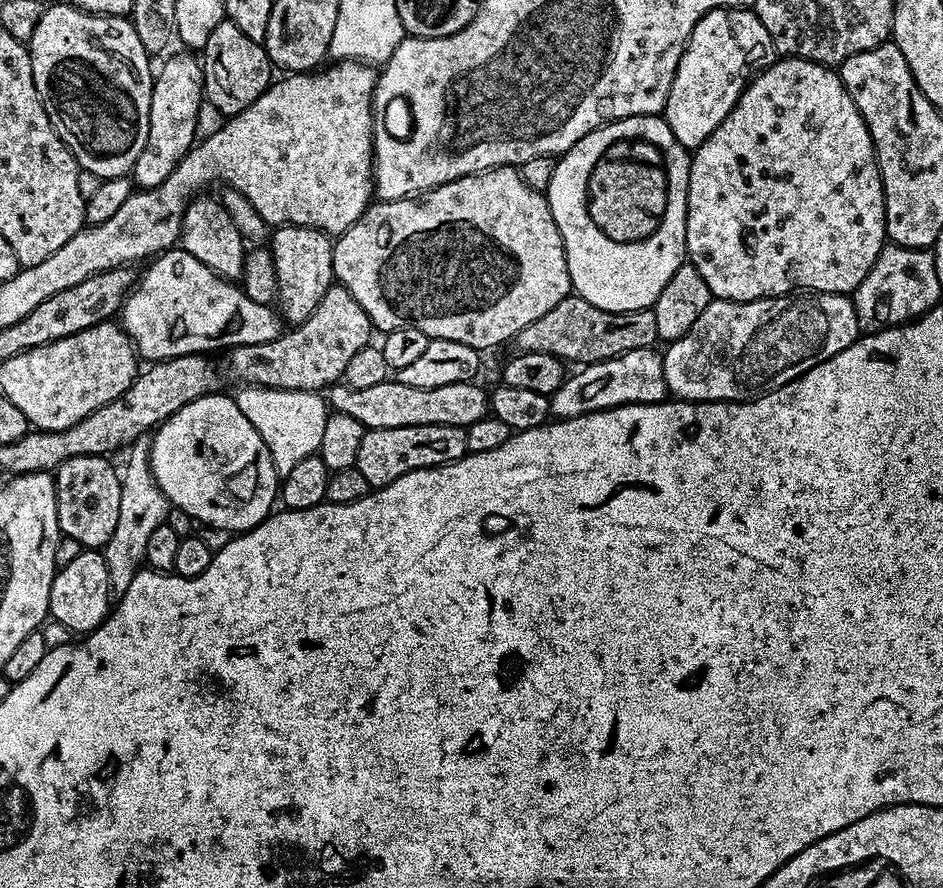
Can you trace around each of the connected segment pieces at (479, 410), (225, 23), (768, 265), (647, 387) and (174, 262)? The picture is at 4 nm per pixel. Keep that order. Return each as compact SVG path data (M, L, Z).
M389 378L378 382L378 386L354 390L349 384L337 382L327 389L326 399L332 412L350 414L350 418L358 418L358 422L362 422L365 429L402 426L458 426L465 429L490 412L489 393L483 392L478 385L479 383L467 380L450 382L450 386L419 388L406 386L395 378Z
M226 18L211 31L202 49L202 63L207 107L217 108L224 118L237 116L246 110L246 106L253 104L274 80L274 65L263 43L246 38L246 34Z
M797 56L773 59L767 67L757 71L748 81L738 102L730 110L730 114L726 114L718 130L714 130L714 134L710 134L710 138L706 138L706 142L702 142L702 146L698 146L691 153L686 218L687 259L696 267L698 274L702 274L702 279L706 281L706 286L710 286L715 299L746 302L787 296L793 291L791 288L800 288L796 290L807 290L809 293L855 293L858 285L866 278L866 274L870 274L874 262L885 246L884 187L876 161L876 148L872 144L870 130L858 106L854 106L846 86L840 80L839 71L833 70L829 65L803 60Z
M655 347L642 350L630 350L621 356L615 356L609 360L603 360L597 364L589 364L576 370L576 373L565 379L561 388L554 393L552 401L552 416L569 420L575 416L581 416L587 412L600 412L603 408L617 408L623 404L659 404L669 395L666 386L666 374L664 373L664 358Z
M183 247L159 253L148 266L122 305L124 333L145 361L212 354L215 348L227 350L237 344L261 344L273 339L274 332L268 328L240 328L238 321L228 320L229 281L214 274L210 266L198 262Z

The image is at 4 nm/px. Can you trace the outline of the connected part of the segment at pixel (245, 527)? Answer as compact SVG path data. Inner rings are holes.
M228 394L203 396L178 410L150 436L148 461L154 478L166 494L169 505L186 510L193 521L210 528L221 528L230 534L243 534L272 515L278 500L278 477L266 442L254 430L250 418L242 414L235 399Z

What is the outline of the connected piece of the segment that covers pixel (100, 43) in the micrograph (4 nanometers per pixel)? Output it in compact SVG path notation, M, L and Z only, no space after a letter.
M70 2L48 4L30 41L32 77L42 106L62 142L74 154L81 169L109 180L131 173L146 134L150 130L150 94L154 68L148 65L150 55L135 33L131 19L122 16L95 16L78 10Z

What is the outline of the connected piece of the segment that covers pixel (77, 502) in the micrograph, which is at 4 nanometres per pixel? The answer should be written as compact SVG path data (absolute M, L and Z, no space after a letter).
M79 456L61 464L54 473L56 481L56 505L58 506L58 526L63 535L74 538L84 550L100 550L110 542L114 526L118 526L118 506L122 506L120 489L121 473L112 469L108 456Z

